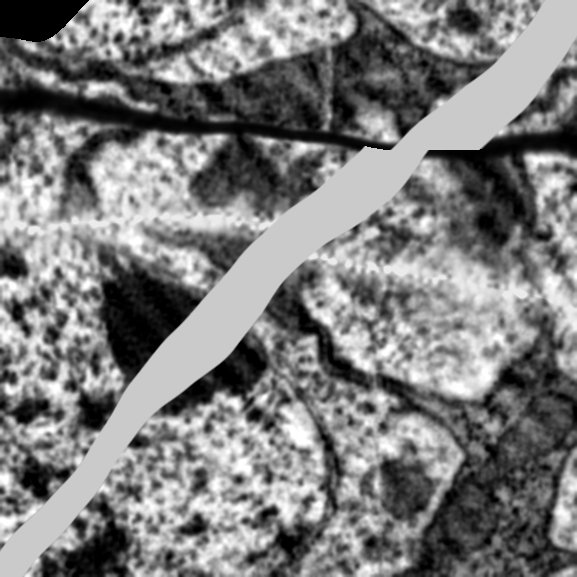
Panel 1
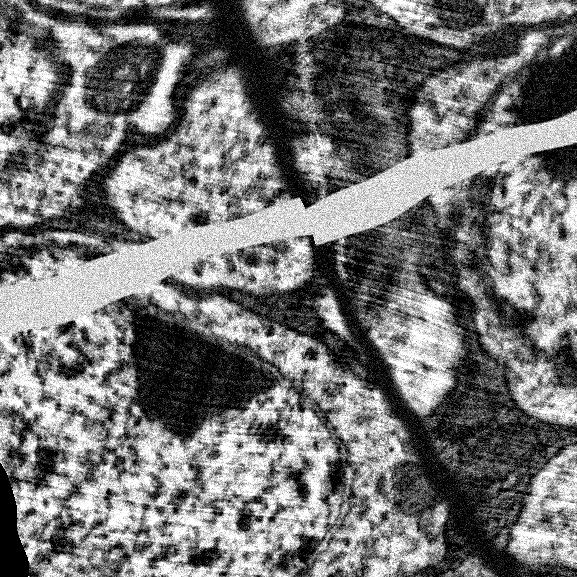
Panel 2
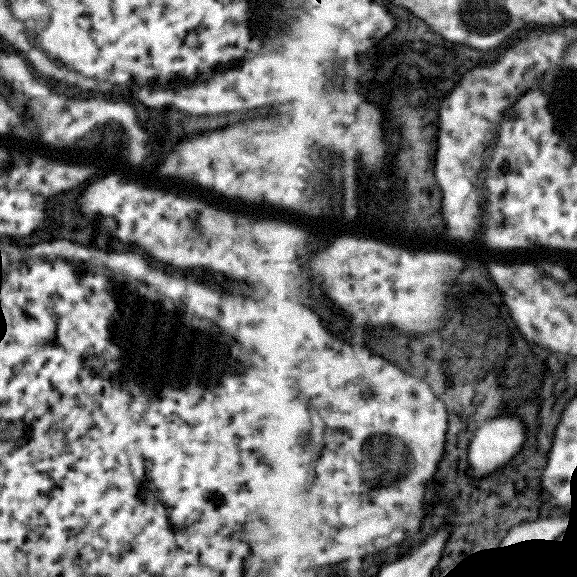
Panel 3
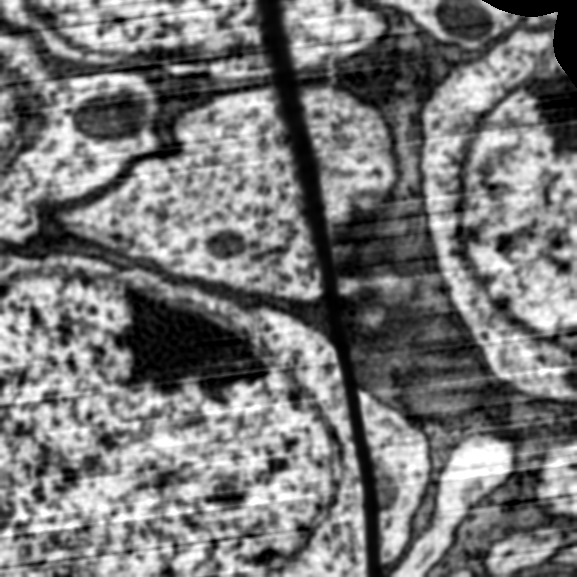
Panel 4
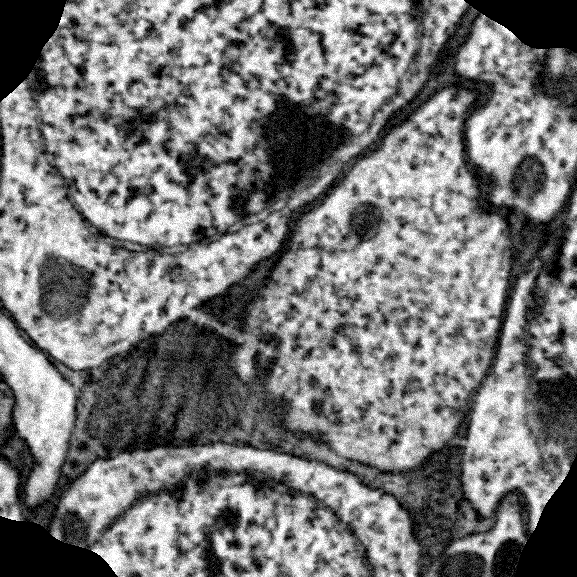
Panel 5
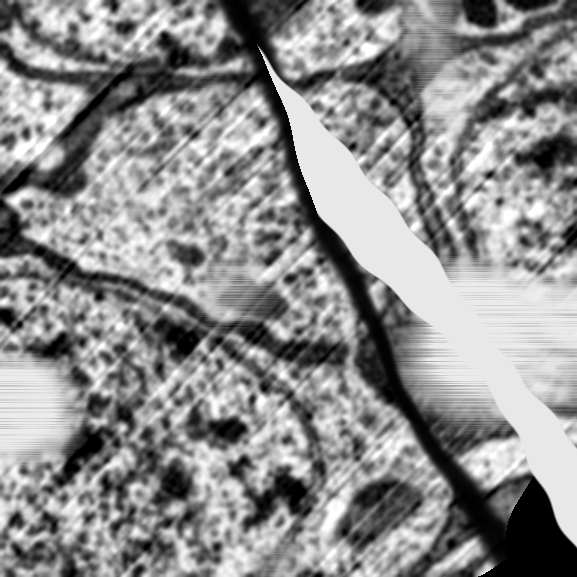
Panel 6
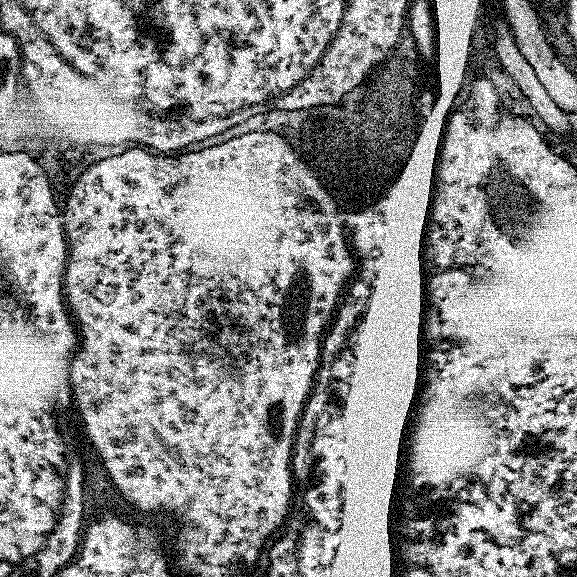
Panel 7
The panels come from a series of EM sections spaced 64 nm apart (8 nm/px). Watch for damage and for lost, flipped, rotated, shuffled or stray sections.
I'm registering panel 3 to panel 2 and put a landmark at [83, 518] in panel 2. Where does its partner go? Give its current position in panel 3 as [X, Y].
[57, 485]

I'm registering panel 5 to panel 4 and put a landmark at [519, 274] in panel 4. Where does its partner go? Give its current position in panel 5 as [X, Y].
[198, 518]

